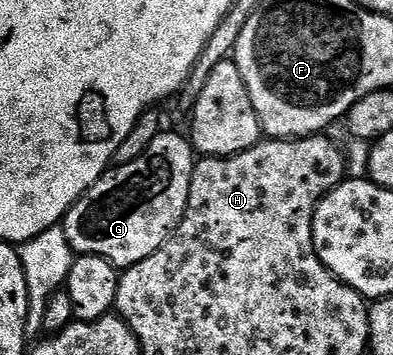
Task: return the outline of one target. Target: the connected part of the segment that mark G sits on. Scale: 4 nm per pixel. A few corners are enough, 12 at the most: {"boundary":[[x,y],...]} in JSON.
{"boundary":[[164,130],[61,220],[117,269],[175,234],[197,152]]}

